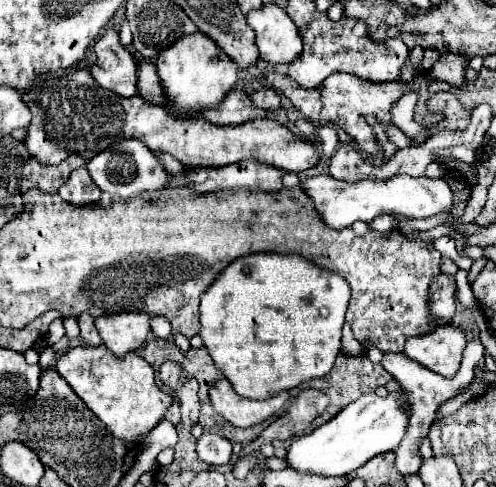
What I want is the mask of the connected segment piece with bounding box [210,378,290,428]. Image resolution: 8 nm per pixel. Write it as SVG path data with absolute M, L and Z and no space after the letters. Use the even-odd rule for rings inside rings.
M226 378L216 380L210 388L210 400L212 400L212 406L216 408L216 412L220 412L230 424L234 424L238 428L256 426L256 424L264 422L266 418L282 412L288 398L290 398L290 394L286 390L264 402L240 398Z

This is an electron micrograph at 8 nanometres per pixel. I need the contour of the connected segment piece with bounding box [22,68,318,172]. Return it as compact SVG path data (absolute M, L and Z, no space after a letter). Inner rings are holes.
M84 68L76 70L68 76L52 78L52 80L46 80L46 82L30 88L28 92L24 92L22 100L32 112L32 122L26 128L26 138L24 138L26 150L34 158L38 158L38 162L44 166L58 166L62 160L66 160L68 156L74 156L74 154L82 156L88 162L98 152L102 152L122 140L130 140L130 138L142 140L156 154L172 154L176 160L180 160L188 168L194 168L194 166L218 168L218 166L228 166L234 162L254 158L256 162L262 162L262 164L268 164L274 168L282 168L288 172L302 172L318 162L318 154L316 154L314 146L306 138L294 136L286 126L282 126L276 120L262 118L262 120L250 120L250 122L238 124L238 126L216 126L204 118L180 120L180 118L174 118L166 108L154 106L154 104L146 102L142 96L138 98L138 94L132 98L124 98L118 94L112 94L110 90L104 90L102 86L96 84L92 74Z

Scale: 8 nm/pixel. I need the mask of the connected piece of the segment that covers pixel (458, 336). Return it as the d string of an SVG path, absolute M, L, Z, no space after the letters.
M450 322L438 326L430 334L408 338L404 354L438 374L452 378L460 368L464 346L466 332Z

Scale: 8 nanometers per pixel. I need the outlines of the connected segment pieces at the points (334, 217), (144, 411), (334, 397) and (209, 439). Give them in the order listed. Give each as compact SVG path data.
M394 174L386 180L362 178L352 184L334 180L332 176L316 176L308 178L302 184L302 188L314 200L314 206L322 214L324 222L330 224L330 228L348 228L356 220L370 224L380 214L394 214L408 220L414 218L426 220L438 214L450 214L456 204L456 196L450 184L444 178L428 178L428 176L412 178L408 174Z
M78 346L70 348L58 358L56 370L84 400L84 404L108 426L108 430L116 438L128 442L144 440L172 404L172 396L156 386L154 368L134 352L118 360L114 354L110 354L110 350L106 350L106 346Z
M338 354L332 370L330 370L326 376L316 378L316 380L310 380L308 384L300 386L300 390L302 390L302 388L318 388L318 390L322 390L322 392L330 398L330 404L328 404L328 408L324 410L324 414L318 416L318 418L310 424L308 430L314 430L314 428L326 424L328 420L332 420L332 418L338 414L338 410L342 410L342 406L354 402L354 400L356 400L358 396L362 396L362 394L374 392L376 386L386 386L388 380L390 380L390 374L388 374L380 364L372 364L372 362L368 360L368 356L364 356L364 354L362 354L362 356Z
M202 434L202 438L198 438L196 452L206 464L222 466L228 464L232 458L232 442L216 434Z

